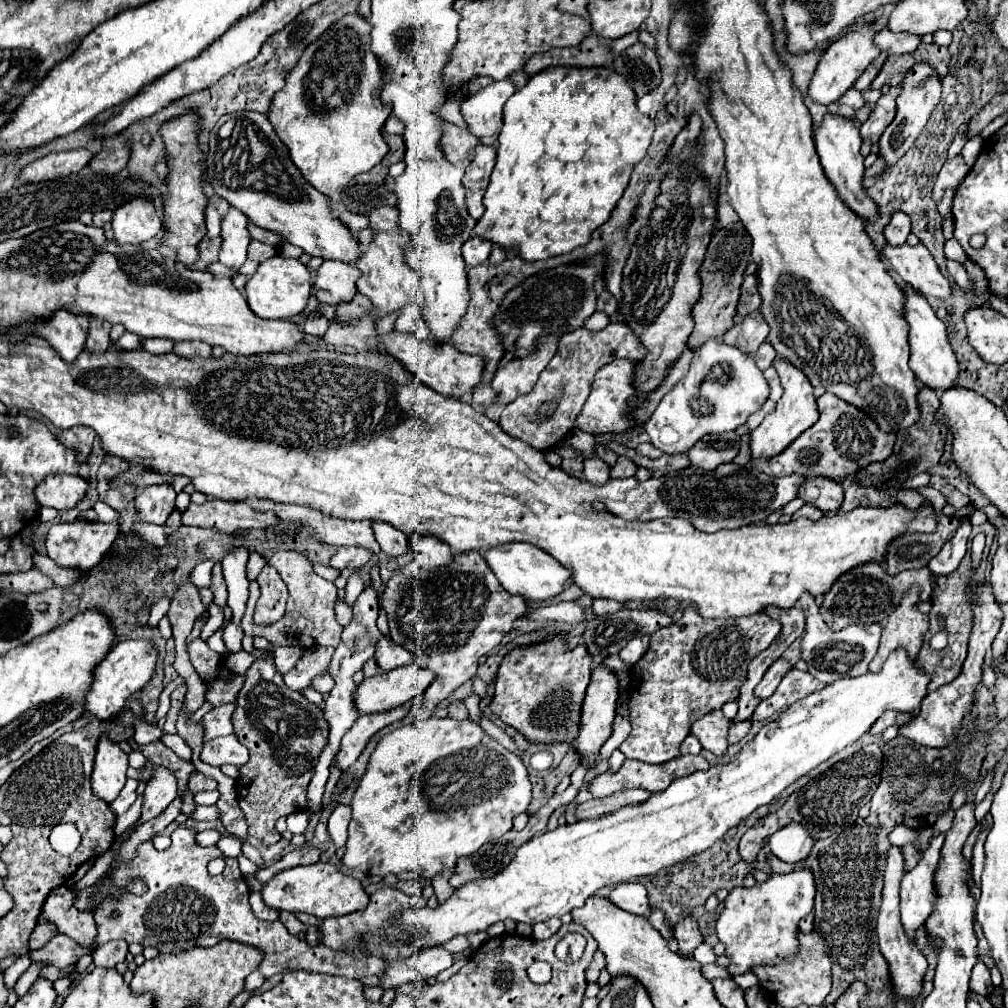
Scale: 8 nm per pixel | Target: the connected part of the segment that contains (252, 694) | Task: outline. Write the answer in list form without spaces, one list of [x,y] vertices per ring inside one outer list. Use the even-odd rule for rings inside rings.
[[[253,650],[253,654],[259,658],[245,672],[243,688],[237,694],[237,706],[231,716],[237,740],[251,754],[251,762],[239,768],[241,776],[235,788],[249,836],[263,844],[275,844],[282,837],[275,829],[277,820],[297,810],[307,810],[307,784],[311,782],[311,772],[315,772],[319,752],[327,746],[329,732],[323,710],[313,706],[301,692],[289,690],[273,660],[263,650]]]

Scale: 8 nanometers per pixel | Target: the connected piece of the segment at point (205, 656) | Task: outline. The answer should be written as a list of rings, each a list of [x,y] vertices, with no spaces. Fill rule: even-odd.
[[[195,638],[189,642],[187,646],[189,650],[189,658],[191,658],[191,664],[193,668],[197,670],[197,674],[201,678],[205,678],[205,682],[211,682],[215,672],[219,670],[221,666],[221,656],[217,652],[213,652],[205,640],[201,638]]]

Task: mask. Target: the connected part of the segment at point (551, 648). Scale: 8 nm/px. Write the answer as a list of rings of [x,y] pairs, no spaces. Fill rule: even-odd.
[[[551,636],[547,642],[515,648],[509,656],[505,656],[499,668],[489,708],[531,742],[573,742],[579,732],[581,704],[589,684],[593,658],[583,644],[567,652],[565,642],[565,636]]]

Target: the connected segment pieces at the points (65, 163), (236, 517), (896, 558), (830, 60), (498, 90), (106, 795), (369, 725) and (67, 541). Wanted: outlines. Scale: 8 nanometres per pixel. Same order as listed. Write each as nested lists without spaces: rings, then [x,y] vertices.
[[[81,148],[73,152],[59,152],[59,154],[49,154],[41,160],[35,160],[33,164],[25,166],[19,174],[21,182],[41,182],[41,180],[57,180],[63,176],[69,176],[73,172],[83,170],[89,162],[91,156],[95,156],[91,150]]]
[[[209,500],[205,504],[189,504],[183,512],[185,526],[215,528],[221,534],[231,534],[241,528],[271,528],[279,522],[275,512],[257,512],[245,502],[225,502]]]
[[[945,514],[937,516],[937,532],[933,534],[907,534],[897,538],[889,546],[887,554],[887,572],[891,576],[903,572],[903,570],[913,570],[913,568],[925,568],[929,560],[943,548],[947,540],[955,534],[955,528],[959,528],[961,520],[949,518]]]
[[[859,20],[857,26],[853,26],[847,34],[843,34],[841,38],[837,38],[835,42],[831,42],[827,46],[827,50],[823,52],[817,72],[809,84],[809,96],[819,102],[819,104],[831,104],[835,100],[839,100],[853,84],[855,80],[863,74],[863,70],[879,56],[879,48],[875,46],[873,38],[875,38],[875,22],[865,22]]]
[[[501,80],[489,84],[479,94],[469,96],[461,104],[469,132],[473,132],[477,138],[497,134],[503,124],[503,106],[513,92],[515,86],[509,80]]]
[[[101,738],[95,756],[95,770],[91,776],[95,796],[111,804],[125,786],[127,780],[125,772],[127,772],[127,754],[115,742]]]
[[[407,702],[403,706],[397,706],[393,710],[387,710],[387,712],[375,712],[375,714],[359,716],[355,720],[355,724],[349,728],[349,732],[341,740],[341,750],[337,754],[337,764],[341,766],[341,770],[345,772],[359,758],[359,754],[367,746],[369,738],[377,730],[401,720],[409,710],[411,710],[411,702]]]
[[[97,518],[93,522],[59,522],[53,524],[47,532],[45,538],[47,556],[55,560],[59,566],[91,570],[105,558],[117,534],[119,534],[119,522],[101,522]]]

